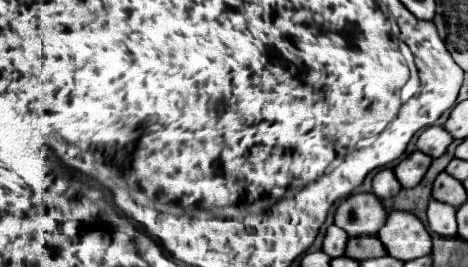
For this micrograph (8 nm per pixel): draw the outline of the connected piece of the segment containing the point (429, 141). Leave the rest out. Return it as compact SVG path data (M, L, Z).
M430 126L422 130L422 134L418 136L416 150L428 154L430 158L438 158L446 152L450 142L452 142L452 136L442 126Z

